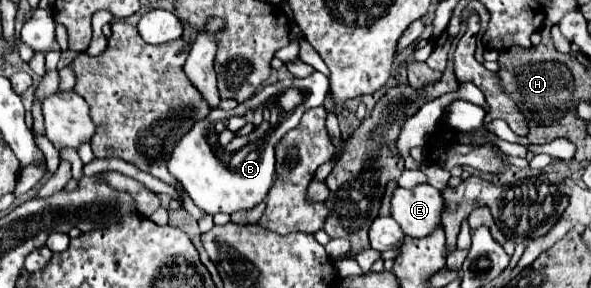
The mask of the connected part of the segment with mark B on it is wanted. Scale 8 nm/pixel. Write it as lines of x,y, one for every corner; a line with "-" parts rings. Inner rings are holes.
313,72
309,78
301,80
277,80
275,84
265,86
255,96
229,112
221,112
219,108
211,110
211,114
203,122
197,122
175,144
169,160
169,172
183,184
193,204
207,214
233,214
257,206
259,202
263,202
275,182
275,146
281,142
281,136
285,136
285,132
293,130
299,124
305,110
323,106
327,92
329,80
323,78
323,74
-
287,88
299,88
303,94
303,102
291,112
283,112
277,104
277,98
-
231,116
245,118
245,126
237,132
231,132
227,128

